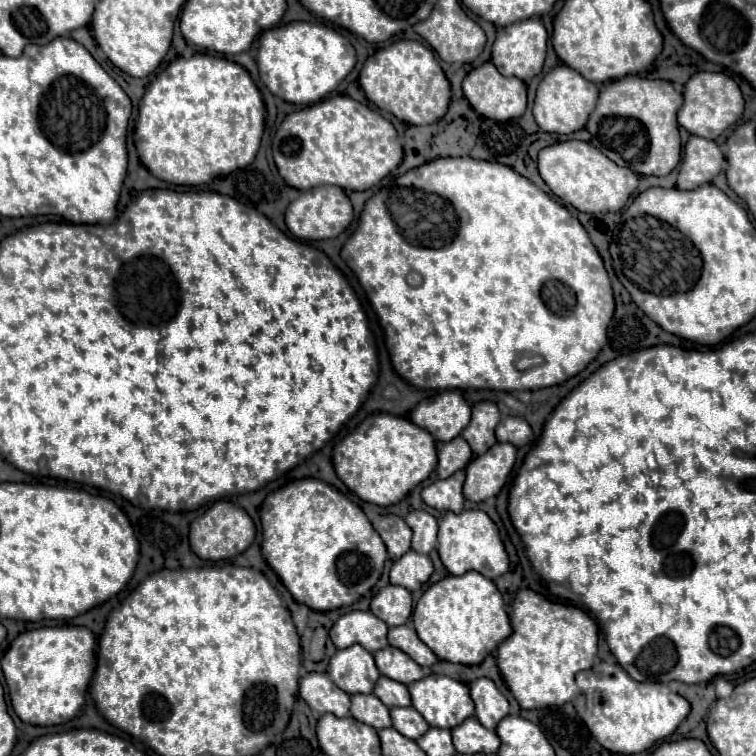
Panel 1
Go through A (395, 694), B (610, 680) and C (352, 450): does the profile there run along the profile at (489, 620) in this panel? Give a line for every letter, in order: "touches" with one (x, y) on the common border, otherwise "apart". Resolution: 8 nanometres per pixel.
A: apart
B: apart
C: apart

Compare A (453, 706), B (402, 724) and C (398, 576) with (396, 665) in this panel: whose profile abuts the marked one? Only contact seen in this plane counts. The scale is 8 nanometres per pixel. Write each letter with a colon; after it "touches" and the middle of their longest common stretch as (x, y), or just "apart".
A: touches (417, 680)
B: apart
C: apart

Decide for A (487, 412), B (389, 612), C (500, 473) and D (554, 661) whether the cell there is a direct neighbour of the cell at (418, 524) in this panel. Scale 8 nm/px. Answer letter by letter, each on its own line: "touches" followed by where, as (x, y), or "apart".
A: apart
B: apart
C: apart
D: apart

